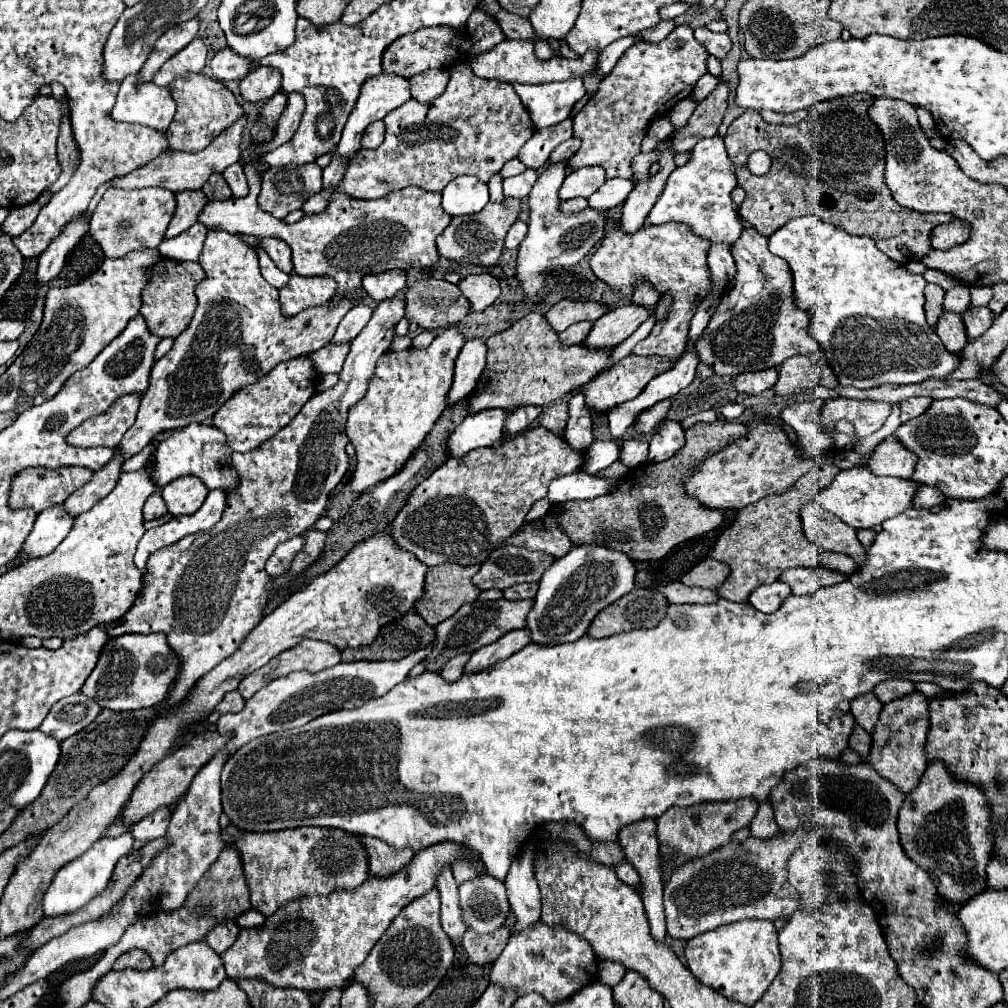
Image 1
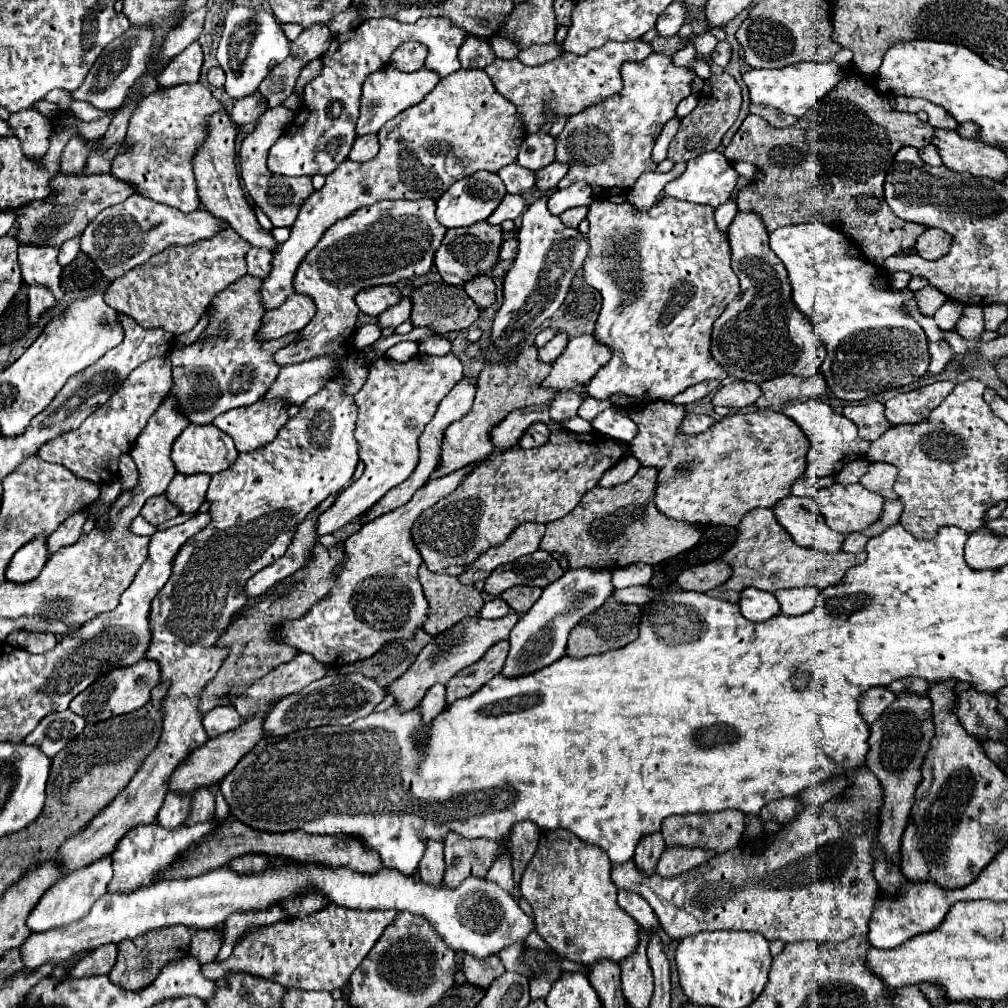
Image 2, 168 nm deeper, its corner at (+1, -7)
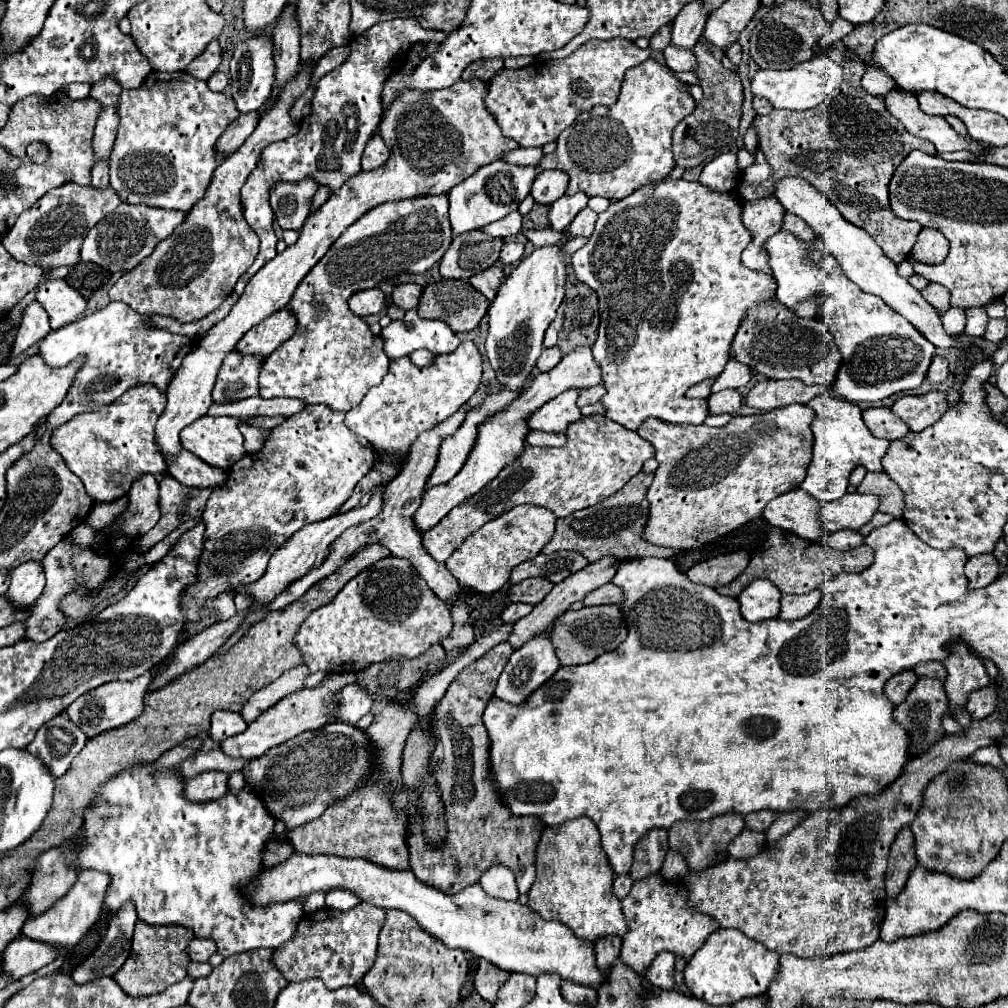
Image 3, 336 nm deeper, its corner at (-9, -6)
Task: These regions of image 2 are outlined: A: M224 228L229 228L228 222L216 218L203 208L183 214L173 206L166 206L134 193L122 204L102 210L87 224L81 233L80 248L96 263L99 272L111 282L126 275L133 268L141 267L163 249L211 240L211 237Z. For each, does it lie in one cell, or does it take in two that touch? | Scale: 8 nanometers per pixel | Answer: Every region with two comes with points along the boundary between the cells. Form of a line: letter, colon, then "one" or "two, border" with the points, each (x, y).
A: one

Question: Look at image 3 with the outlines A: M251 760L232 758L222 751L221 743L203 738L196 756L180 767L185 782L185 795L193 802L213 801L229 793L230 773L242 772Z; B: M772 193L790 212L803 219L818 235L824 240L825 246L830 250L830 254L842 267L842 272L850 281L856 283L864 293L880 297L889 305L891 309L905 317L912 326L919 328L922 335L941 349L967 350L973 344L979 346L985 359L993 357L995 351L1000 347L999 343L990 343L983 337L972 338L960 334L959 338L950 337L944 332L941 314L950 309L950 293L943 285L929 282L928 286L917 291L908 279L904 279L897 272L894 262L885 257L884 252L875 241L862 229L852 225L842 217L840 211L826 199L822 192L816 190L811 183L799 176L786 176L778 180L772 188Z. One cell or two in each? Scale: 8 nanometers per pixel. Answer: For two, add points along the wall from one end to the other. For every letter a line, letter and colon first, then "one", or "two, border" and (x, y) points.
A: two, border (228, 774), (224, 770), (204, 770), (191, 776), (186, 781)
B: two, border (920, 291), (919, 293), (940, 314)

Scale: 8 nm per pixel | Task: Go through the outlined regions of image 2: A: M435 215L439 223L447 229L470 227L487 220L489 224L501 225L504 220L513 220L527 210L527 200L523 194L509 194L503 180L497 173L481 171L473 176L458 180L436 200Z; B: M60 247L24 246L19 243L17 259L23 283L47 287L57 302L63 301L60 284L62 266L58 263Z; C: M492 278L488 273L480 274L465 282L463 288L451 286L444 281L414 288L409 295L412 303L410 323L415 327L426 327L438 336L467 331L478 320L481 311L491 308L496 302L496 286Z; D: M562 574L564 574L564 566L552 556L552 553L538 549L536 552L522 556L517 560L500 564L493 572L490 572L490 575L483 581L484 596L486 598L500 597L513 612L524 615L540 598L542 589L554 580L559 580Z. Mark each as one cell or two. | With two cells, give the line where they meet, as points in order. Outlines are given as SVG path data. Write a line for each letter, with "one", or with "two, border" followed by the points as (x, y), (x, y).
A: two, border (506, 192), (489, 214), (488, 219)
B: one
C: two, border (463, 288), (463, 291), (481, 310)
D: two, border (542, 588), (519, 584), (505, 589), (498, 596)

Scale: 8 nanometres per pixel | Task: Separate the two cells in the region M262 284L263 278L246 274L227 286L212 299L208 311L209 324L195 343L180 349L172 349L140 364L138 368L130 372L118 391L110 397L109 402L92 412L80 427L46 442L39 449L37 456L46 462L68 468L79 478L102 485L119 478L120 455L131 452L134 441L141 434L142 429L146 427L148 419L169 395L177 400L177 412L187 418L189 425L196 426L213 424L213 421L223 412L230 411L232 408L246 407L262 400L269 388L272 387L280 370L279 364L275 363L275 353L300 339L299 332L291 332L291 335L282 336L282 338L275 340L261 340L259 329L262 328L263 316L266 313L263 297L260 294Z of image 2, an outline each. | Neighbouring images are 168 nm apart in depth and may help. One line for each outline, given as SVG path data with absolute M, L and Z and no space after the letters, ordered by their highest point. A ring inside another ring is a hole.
M246 274L241 276L214 296L209 306L209 324L201 337L195 343L180 349L171 350L172 384L170 395L177 400L177 412L185 416L189 425L205 426L213 424L223 412L232 408L246 407L262 400L272 383L276 380L280 367L275 363L275 353L279 349L286 348L299 341L299 332L291 332L291 335L282 336L275 340L261 340L259 329L263 325L264 309L263 297L260 294L263 278Z
M171 351L146 360L130 372L109 402L92 412L80 427L46 442L37 456L46 462L66 467L75 476L99 485L118 479L120 455L131 452L134 441L146 427L148 419L170 395L171 368Z

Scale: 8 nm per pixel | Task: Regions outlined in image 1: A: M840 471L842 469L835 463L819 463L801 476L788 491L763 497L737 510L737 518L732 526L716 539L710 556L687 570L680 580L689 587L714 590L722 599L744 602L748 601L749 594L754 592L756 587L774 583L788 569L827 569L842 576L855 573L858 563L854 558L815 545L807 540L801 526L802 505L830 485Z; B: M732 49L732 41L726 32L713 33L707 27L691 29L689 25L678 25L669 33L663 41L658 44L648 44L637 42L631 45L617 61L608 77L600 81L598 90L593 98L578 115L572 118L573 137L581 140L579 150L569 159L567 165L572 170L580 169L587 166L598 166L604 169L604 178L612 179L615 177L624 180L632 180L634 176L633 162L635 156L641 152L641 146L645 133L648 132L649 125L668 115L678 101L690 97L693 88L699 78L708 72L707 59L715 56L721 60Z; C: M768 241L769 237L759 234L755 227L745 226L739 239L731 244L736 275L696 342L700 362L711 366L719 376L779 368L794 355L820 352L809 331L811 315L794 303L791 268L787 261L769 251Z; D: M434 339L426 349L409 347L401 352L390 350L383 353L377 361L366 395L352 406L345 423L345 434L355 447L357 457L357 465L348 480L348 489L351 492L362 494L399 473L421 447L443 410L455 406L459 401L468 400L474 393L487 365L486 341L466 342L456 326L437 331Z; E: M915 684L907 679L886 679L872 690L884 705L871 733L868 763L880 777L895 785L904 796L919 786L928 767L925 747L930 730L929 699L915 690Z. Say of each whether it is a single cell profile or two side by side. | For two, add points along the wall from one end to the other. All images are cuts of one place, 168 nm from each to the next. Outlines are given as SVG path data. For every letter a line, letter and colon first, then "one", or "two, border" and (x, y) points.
A: two, border (709, 557), (722, 560), (729, 568), (726, 578), (714, 590)
B: two, border (694, 30), (694, 37), (710, 55)
C: one
D: two, border (465, 341), (455, 360), (452, 381), (446, 393), (446, 407)
E: two, border (915, 691), (913, 690), (905, 695), (895, 697), (884, 704)

